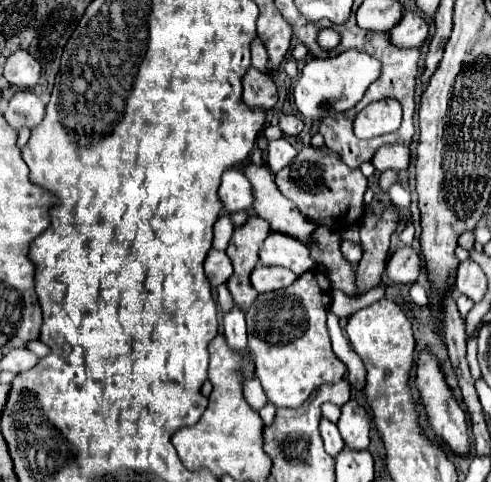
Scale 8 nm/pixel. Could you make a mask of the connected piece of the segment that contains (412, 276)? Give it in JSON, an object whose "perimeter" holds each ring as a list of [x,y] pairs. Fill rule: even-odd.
{"perimeter":[[[404,247],[394,251],[394,255],[386,263],[386,279],[388,283],[414,283],[420,273],[420,257],[412,247]]]}

